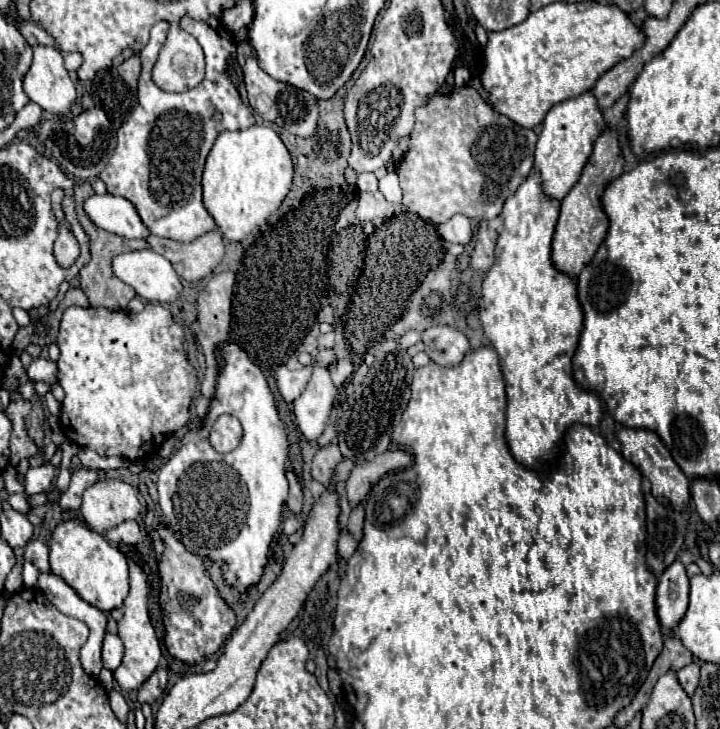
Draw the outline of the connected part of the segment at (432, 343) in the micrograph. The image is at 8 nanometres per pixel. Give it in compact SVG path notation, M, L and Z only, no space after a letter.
M437 324L431 326L423 332L423 342L425 342L425 352L429 358L441 366L453 366L463 360L463 356L471 350L467 336L455 328L455 326L445 326Z

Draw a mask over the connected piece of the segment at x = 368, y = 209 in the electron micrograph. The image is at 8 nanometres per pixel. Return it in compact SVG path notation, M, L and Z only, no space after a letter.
M371 192L371 194L363 194L359 198L359 206L357 206L357 218L359 220L369 220L373 224L379 224L381 220L385 220L387 216L393 214L391 204L383 198L381 192Z

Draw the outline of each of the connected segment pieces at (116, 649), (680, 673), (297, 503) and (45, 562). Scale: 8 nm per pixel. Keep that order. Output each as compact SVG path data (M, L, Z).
M105 634L103 638L103 668L115 672L123 658L123 642L115 634Z
M693 662L693 664L677 670L677 678L679 678L683 690L687 692L687 696L693 696L695 688L697 688L697 684L699 684L699 664Z
M287 470L287 480L289 480L289 500L287 500L287 508L293 514L299 514L301 512L301 506L303 506L303 492L301 492L301 486L299 486L297 476L293 474L293 470Z
M31 540L25 546L25 558L31 560L35 564L35 568L39 568L41 572L49 572L49 548L47 548L47 544Z

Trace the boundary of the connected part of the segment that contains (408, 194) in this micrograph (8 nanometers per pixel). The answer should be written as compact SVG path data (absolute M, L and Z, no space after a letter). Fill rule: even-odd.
M455 86L449 94L435 94L415 110L415 126L409 134L409 146L397 166L397 176L403 188L403 208L419 214L423 220L441 224L455 214L465 214L475 220L493 220L499 216L503 202L533 170L533 152L537 136L491 110L481 94L471 86Z

